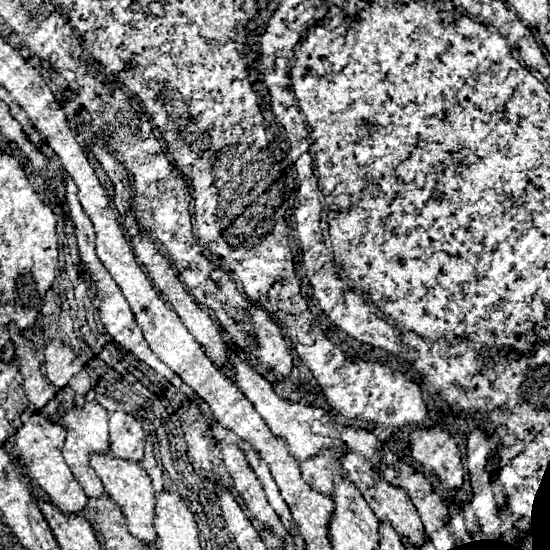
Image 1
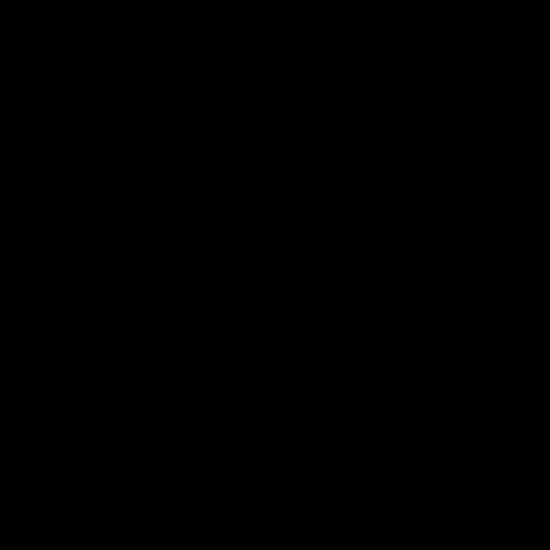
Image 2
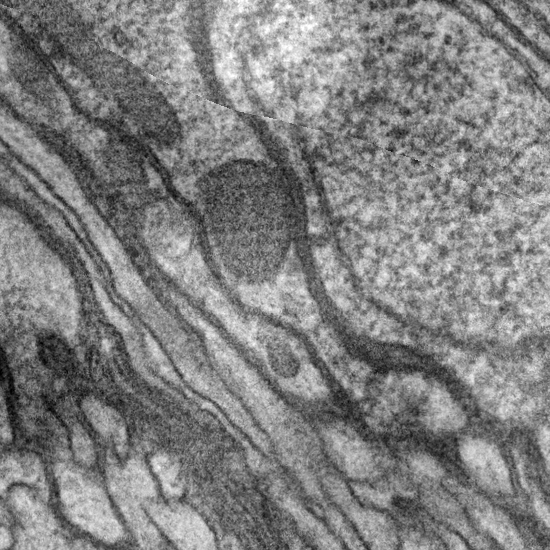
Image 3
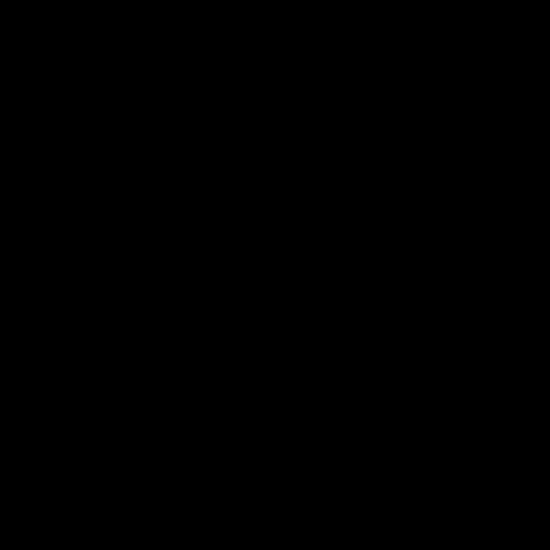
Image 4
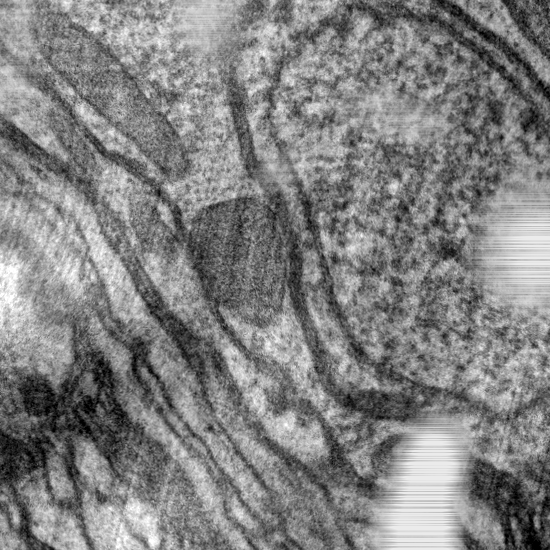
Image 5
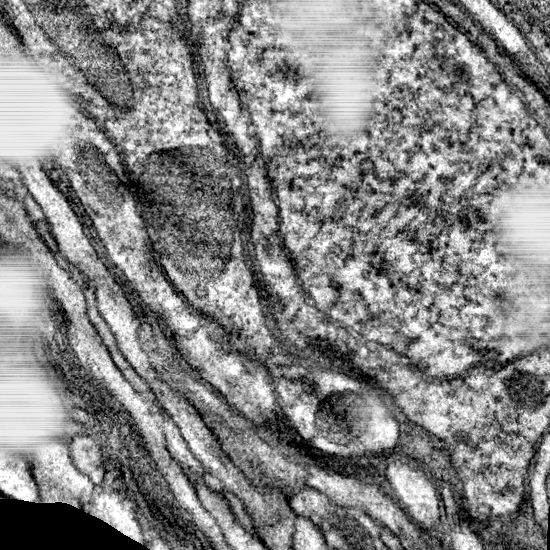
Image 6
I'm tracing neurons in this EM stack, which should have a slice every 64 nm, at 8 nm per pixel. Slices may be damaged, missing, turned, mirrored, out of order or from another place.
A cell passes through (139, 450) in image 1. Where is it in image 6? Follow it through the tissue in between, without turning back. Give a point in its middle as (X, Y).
(84, 453)

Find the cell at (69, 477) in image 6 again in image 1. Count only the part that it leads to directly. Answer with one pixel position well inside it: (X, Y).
(88, 426)

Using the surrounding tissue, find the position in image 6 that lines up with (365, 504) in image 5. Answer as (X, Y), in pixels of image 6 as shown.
(305, 466)

